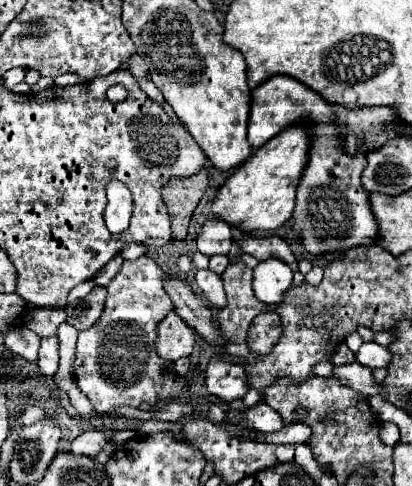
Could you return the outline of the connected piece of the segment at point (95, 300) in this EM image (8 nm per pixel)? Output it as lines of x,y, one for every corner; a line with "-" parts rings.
93,287
85,299
71,303
67,307
67,323
79,331
89,329
101,317
105,295
107,295
105,287

